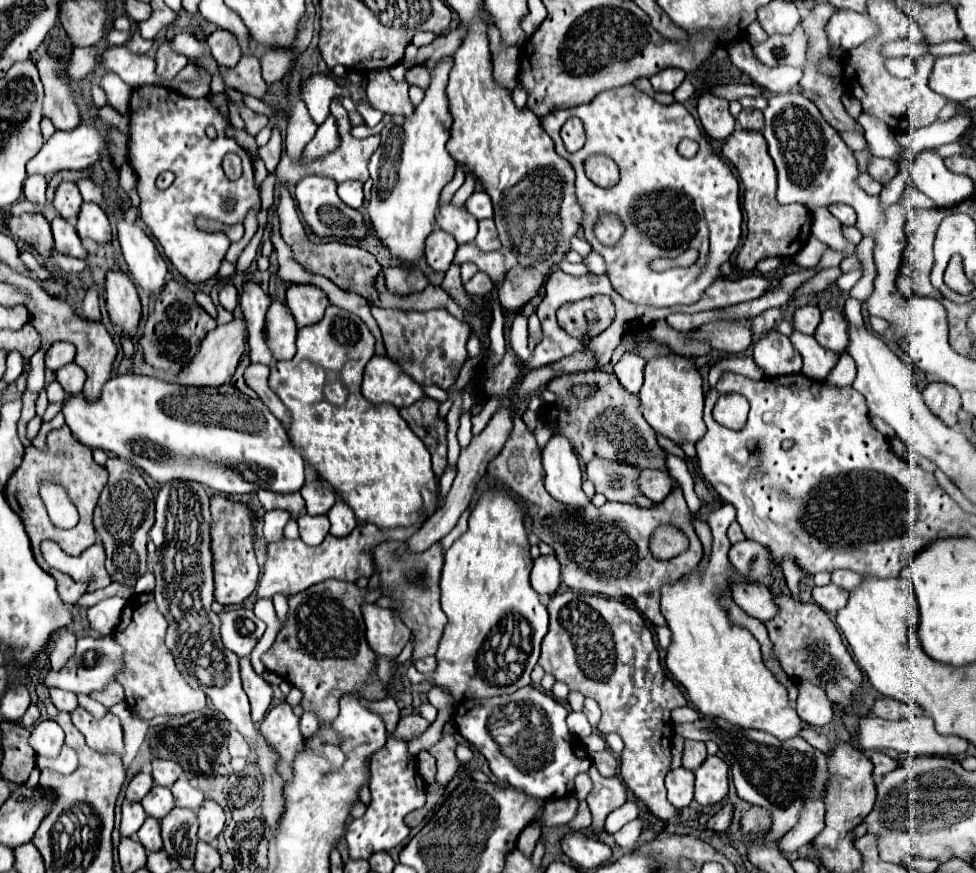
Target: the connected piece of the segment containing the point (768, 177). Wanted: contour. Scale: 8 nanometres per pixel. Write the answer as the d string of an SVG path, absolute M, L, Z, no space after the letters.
M735 129L731 133L731 137L725 141L721 153L725 159L729 159L735 165L735 169L739 171L739 177L743 181L743 187L745 187L743 209L747 213L747 237L737 253L735 267L743 273L749 273L755 269L757 261L761 261L765 257L795 255L797 251L801 251L811 233L811 211L799 203L781 205L775 201L777 171L773 167L773 159L767 153L765 137L757 131Z

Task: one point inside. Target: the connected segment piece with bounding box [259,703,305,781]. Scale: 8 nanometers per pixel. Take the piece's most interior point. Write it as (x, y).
(281, 727)

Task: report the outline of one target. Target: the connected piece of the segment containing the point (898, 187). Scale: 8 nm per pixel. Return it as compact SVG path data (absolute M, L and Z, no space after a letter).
M909 163L899 164L899 173L887 184L883 186L880 193L881 203L884 205L891 205L896 203L902 196L909 178L908 172Z

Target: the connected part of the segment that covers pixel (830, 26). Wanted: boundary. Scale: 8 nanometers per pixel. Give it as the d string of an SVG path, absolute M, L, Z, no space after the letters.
M841 9L829 19L825 31L827 31L831 49L851 51L863 45L865 41L869 41L877 33L877 27L867 13L859 15L859 13Z

